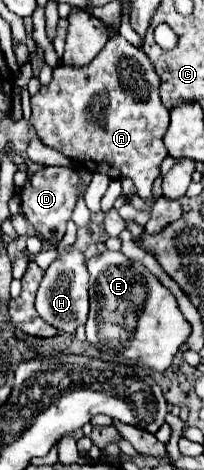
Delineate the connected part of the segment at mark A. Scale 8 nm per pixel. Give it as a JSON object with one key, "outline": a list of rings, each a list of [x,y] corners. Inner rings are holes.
{"outline":[[[120,35],[110,39],[88,67],[74,69],[58,65],[54,69],[50,85],[40,87],[40,91],[32,97],[30,123],[34,125],[44,145],[64,153],[82,169],[90,173],[102,171],[110,179],[130,177],[142,199],[152,195],[152,183],[158,177],[158,167],[168,157],[162,139],[166,135],[170,115],[160,99],[160,77],[154,71],[154,65],[146,57],[146,53],[130,45]]]}

